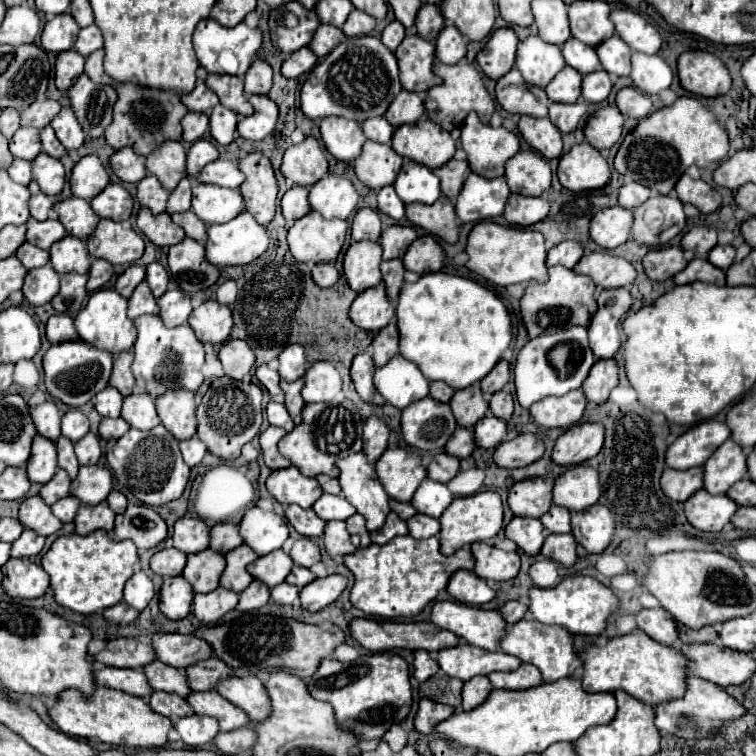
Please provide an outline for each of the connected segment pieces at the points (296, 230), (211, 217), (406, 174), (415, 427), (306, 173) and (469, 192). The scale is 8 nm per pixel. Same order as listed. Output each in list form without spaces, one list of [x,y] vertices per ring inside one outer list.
[[[310,211],[306,217],[298,219],[288,231],[288,247],[296,261],[302,263],[334,263],[344,237],[348,223],[342,219],[326,221],[316,211]]]
[[[194,183],[192,187],[192,211],[206,225],[228,223],[244,211],[244,199],[238,189],[226,189],[218,185]]]
[[[404,161],[402,171],[394,181],[394,189],[404,203],[434,203],[440,197],[438,177],[432,169],[414,161]]]
[[[426,397],[426,399],[420,399],[418,403],[412,403],[410,407],[402,409],[400,429],[402,429],[402,437],[404,437],[406,445],[410,445],[414,449],[422,449],[422,451],[434,451],[434,449],[442,449],[446,445],[446,441],[450,439],[450,435],[456,429],[456,419],[446,403],[438,403],[436,399]]]
[[[306,137],[300,145],[286,149],[280,171],[296,185],[312,187],[328,173],[328,161],[320,143],[314,137]]]
[[[470,173],[456,199],[456,215],[462,223],[498,217],[504,213],[508,195],[510,189],[504,177],[484,179],[476,173]]]

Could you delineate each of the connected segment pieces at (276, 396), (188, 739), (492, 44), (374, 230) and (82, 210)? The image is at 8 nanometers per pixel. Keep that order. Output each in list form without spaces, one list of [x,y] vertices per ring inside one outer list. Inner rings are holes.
[[[262,365],[262,367],[256,369],[256,377],[258,377],[258,381],[268,389],[272,401],[276,401],[276,403],[284,403],[284,393],[282,393],[282,389],[280,389],[280,385],[278,385],[278,383],[280,383],[280,375],[278,375],[278,371],[270,369],[268,365]]]
[[[190,715],[190,717],[176,719],[174,727],[180,733],[182,741],[190,747],[210,743],[220,731],[218,721],[214,717],[202,717],[202,715]]]
[[[510,27],[496,29],[476,57],[484,75],[494,81],[506,75],[514,67],[516,45],[518,45],[518,35],[514,33],[514,29]]]
[[[358,209],[352,221],[352,239],[354,241],[378,241],[382,233],[380,215],[372,209]]]
[[[70,197],[56,203],[54,211],[58,213],[58,219],[64,225],[66,233],[82,241],[86,241],[94,233],[94,227],[100,221],[100,217],[92,211],[90,203],[78,197]]]

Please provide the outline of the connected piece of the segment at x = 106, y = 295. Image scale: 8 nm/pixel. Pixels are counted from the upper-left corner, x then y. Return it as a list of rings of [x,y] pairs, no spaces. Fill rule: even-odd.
[[[100,289],[100,291],[92,293],[86,307],[74,319],[78,337],[102,351],[110,351],[112,355],[130,351],[136,335],[134,335],[134,323],[126,315],[126,307],[128,307],[128,301],[122,295],[118,295],[118,291],[114,291],[114,289]]]

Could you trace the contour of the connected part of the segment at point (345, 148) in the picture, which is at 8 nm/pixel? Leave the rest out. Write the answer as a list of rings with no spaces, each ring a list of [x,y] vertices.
[[[344,117],[322,119],[320,135],[328,153],[334,159],[346,161],[346,163],[352,163],[360,155],[362,145],[366,141],[362,127],[356,121],[344,119]]]

